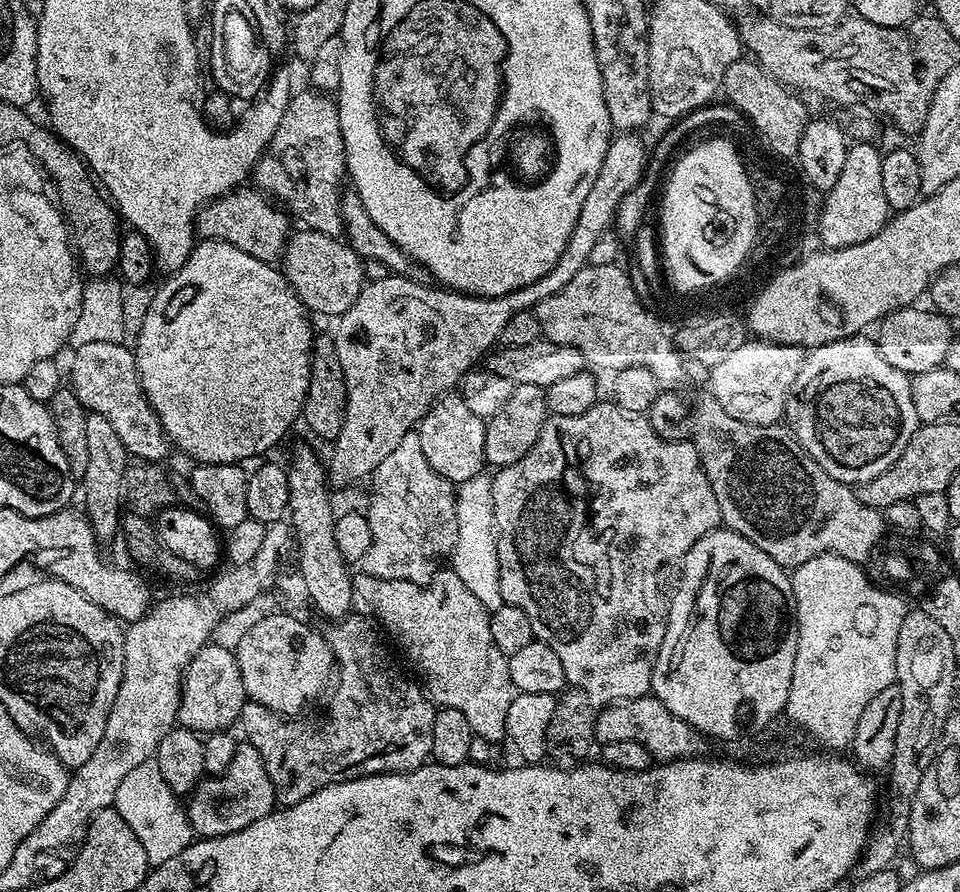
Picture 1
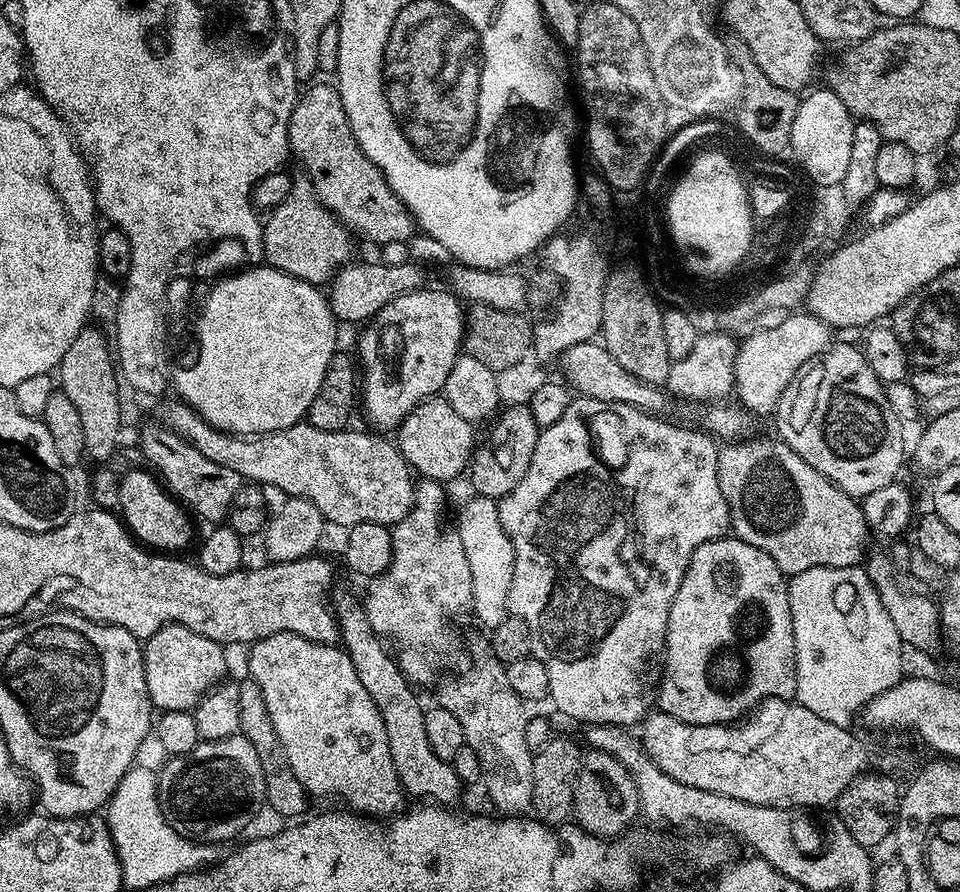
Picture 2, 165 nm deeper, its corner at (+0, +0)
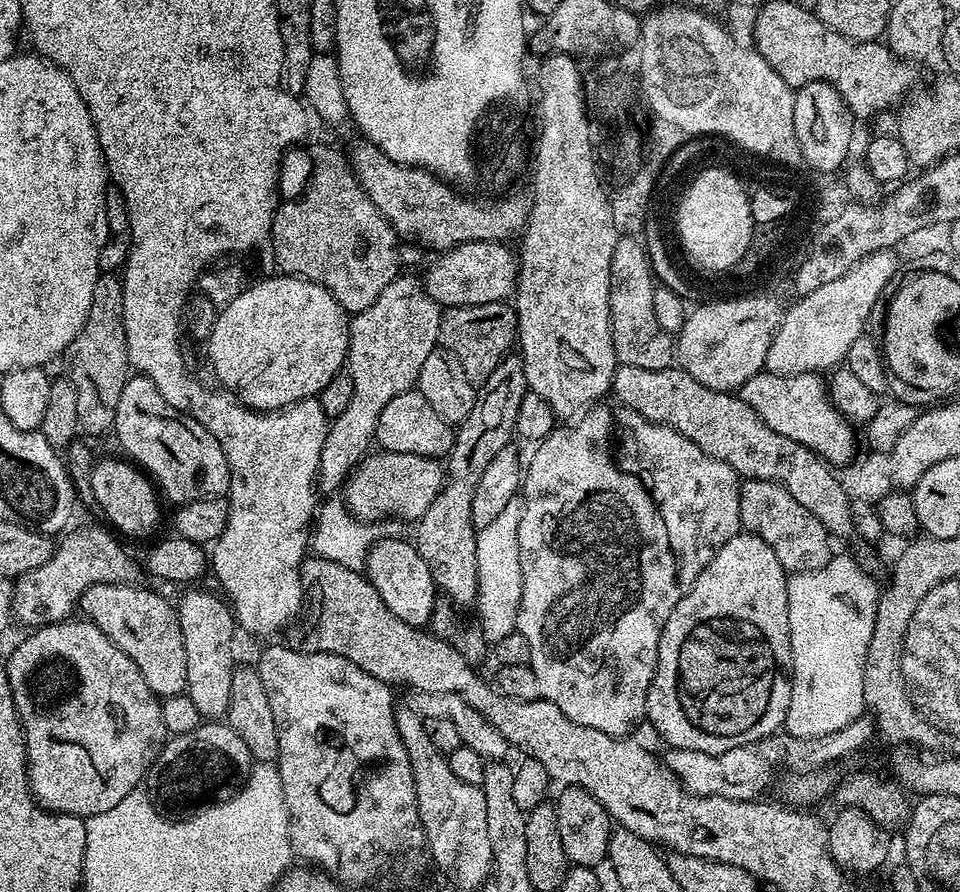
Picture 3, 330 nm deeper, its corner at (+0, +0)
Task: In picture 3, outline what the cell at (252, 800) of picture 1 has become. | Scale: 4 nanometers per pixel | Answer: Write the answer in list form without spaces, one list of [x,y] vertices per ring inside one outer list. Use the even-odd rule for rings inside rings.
[[[202,722],[194,730],[172,736],[165,743],[148,769],[146,791],[157,808],[172,814],[191,814],[235,796],[248,783],[253,767],[254,761],[250,750],[246,750],[246,742],[238,738],[227,722]]]

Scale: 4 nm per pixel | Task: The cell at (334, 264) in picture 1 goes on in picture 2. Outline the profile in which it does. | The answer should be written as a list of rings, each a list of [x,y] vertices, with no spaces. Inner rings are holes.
[[[349,262],[332,277],[330,287],[326,295],[332,306],[332,313],[337,321],[348,324],[360,324],[372,319],[394,298],[398,298],[407,292],[414,292],[417,288],[425,287],[424,272],[415,262],[399,264],[398,266],[386,266],[379,262],[373,264],[356,264]]]

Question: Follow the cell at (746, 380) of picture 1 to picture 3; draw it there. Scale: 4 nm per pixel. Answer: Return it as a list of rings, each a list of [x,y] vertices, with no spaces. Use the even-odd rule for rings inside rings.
[[[885,250],[863,256],[842,278],[834,278],[834,282],[826,282],[826,286],[818,286],[818,290],[789,304],[770,342],[765,369],[776,376],[797,376],[803,372],[820,374],[825,371],[823,368],[832,370],[843,365],[854,338],[865,335],[864,323],[888,279],[897,275],[896,254]]]

